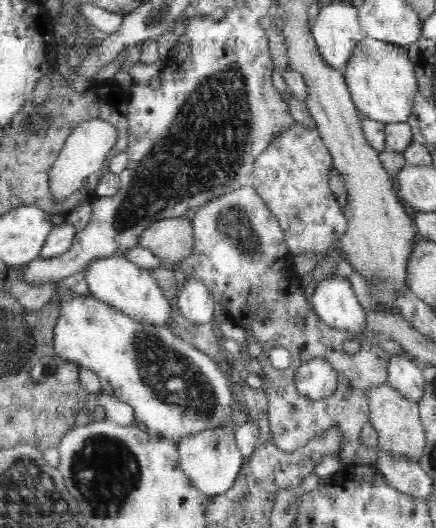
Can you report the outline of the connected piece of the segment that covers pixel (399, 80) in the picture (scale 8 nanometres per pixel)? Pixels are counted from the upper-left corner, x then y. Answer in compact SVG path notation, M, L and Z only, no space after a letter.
M364 36L355 46L343 73L351 98L363 117L396 123L405 122L411 116L418 86L406 45Z

